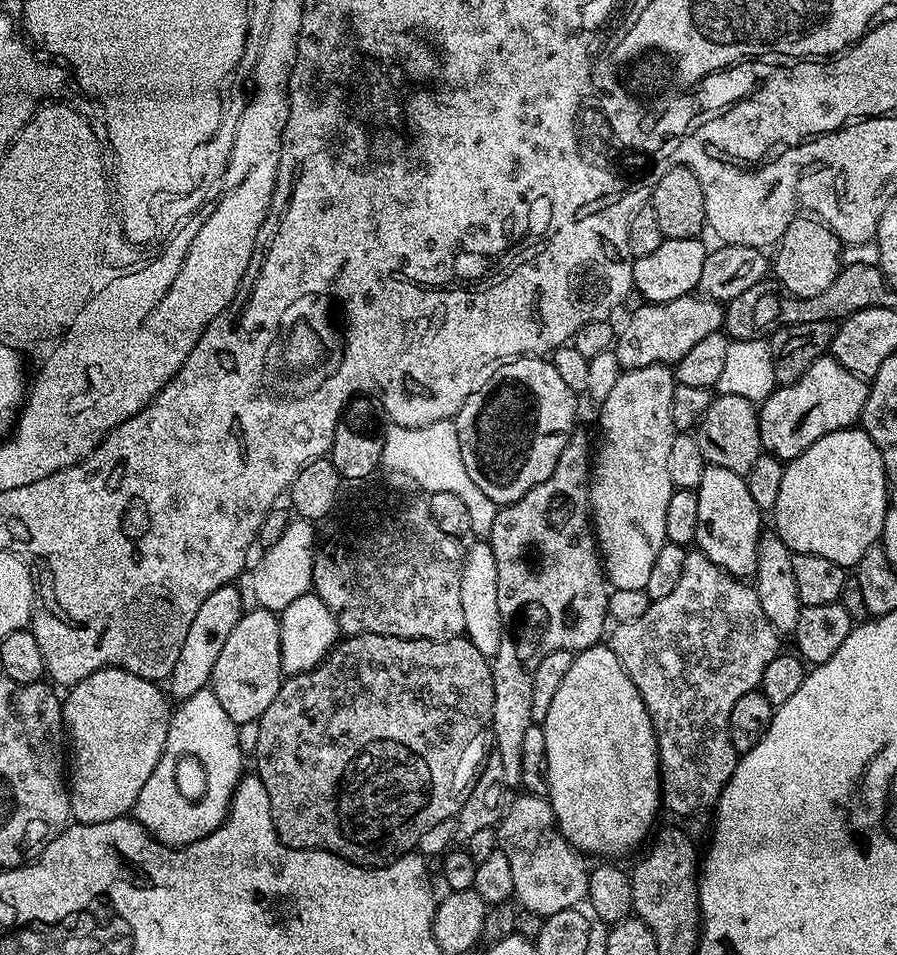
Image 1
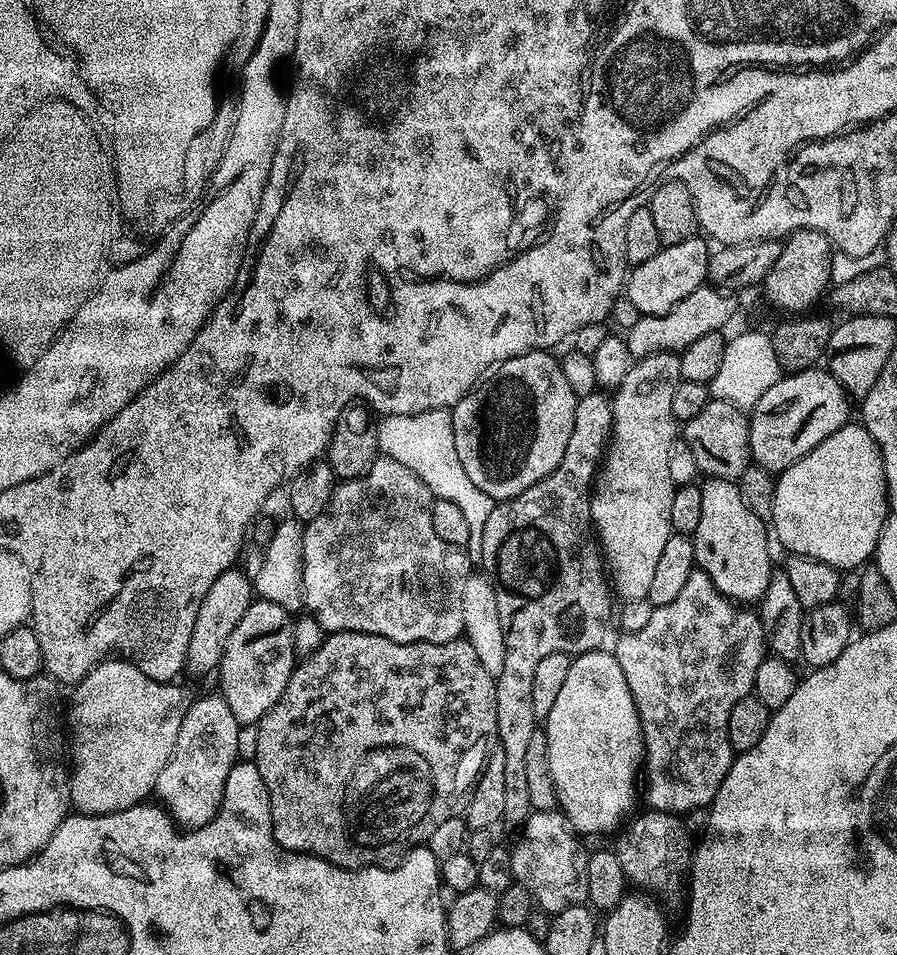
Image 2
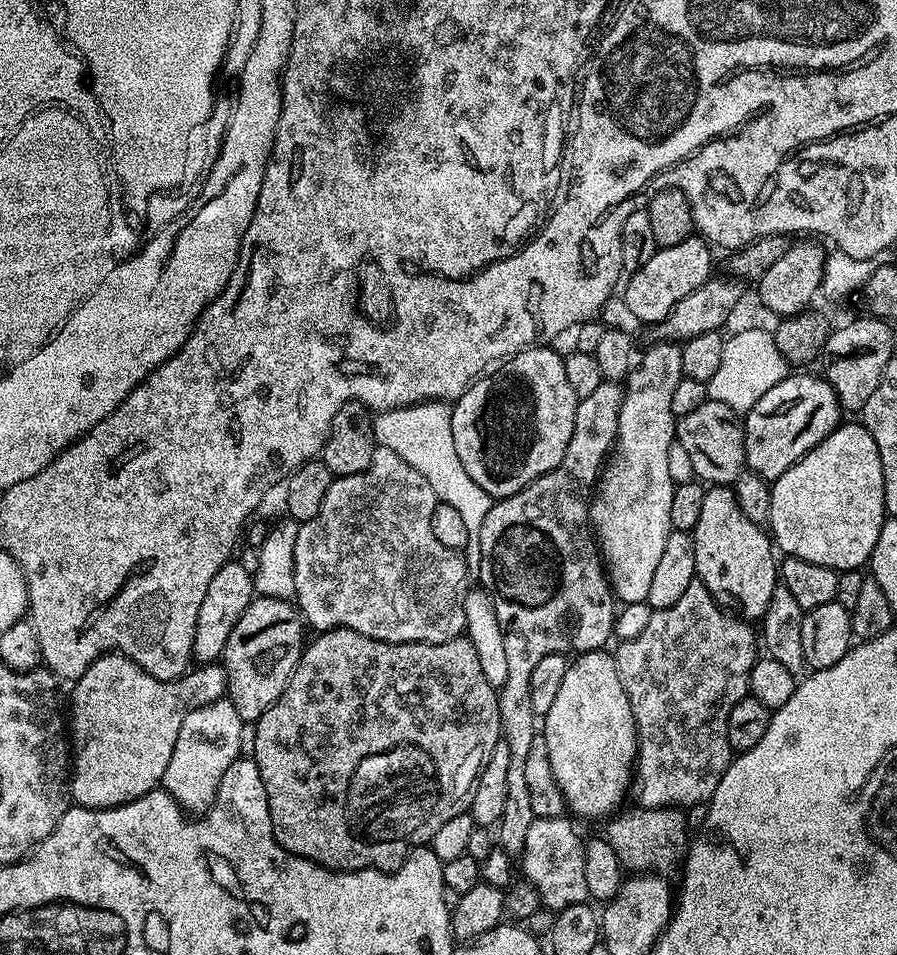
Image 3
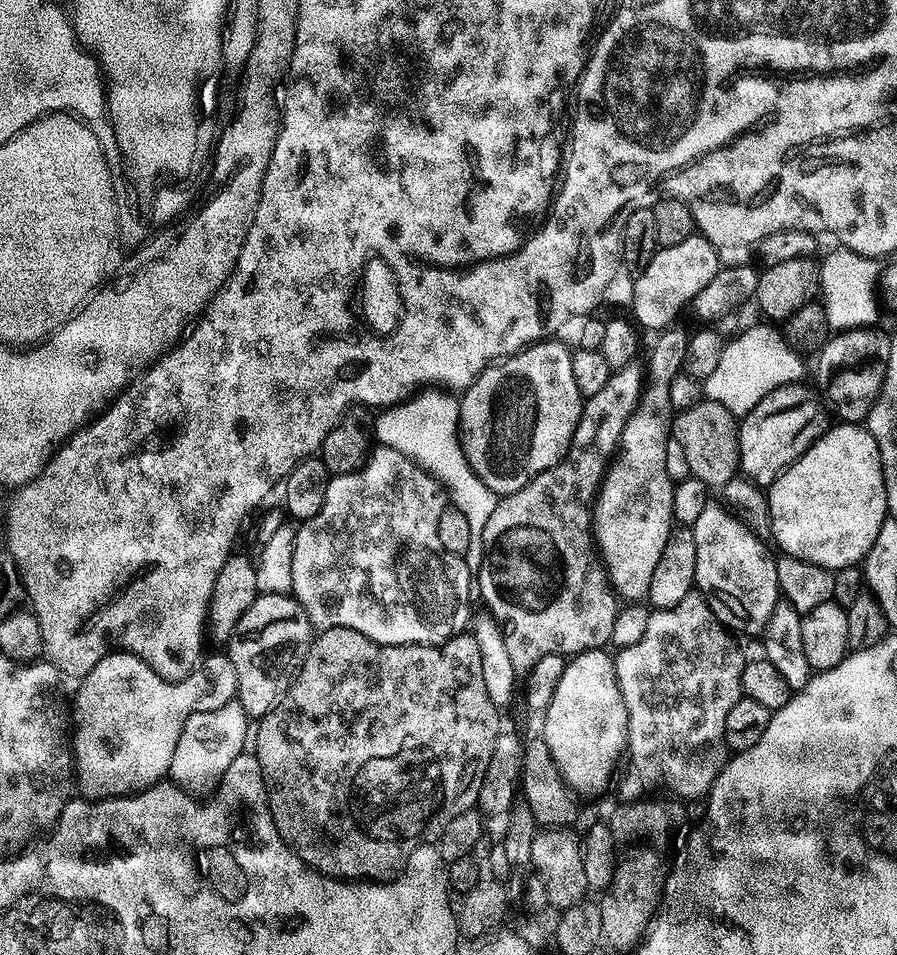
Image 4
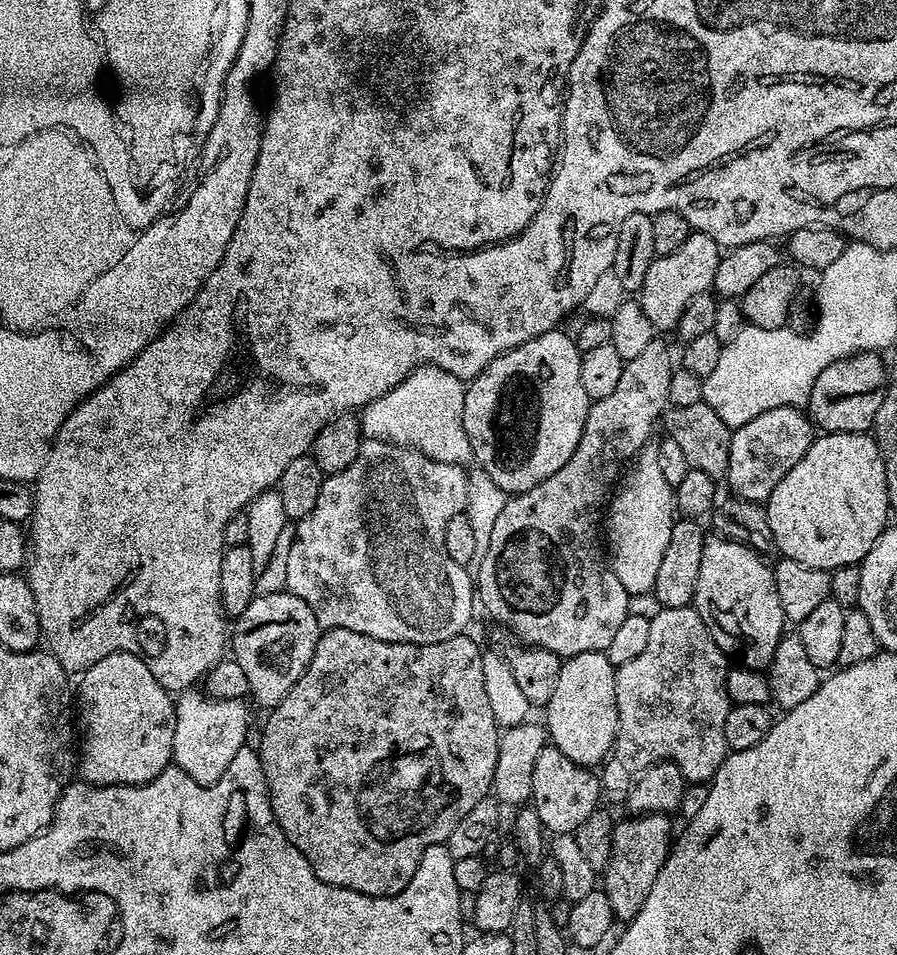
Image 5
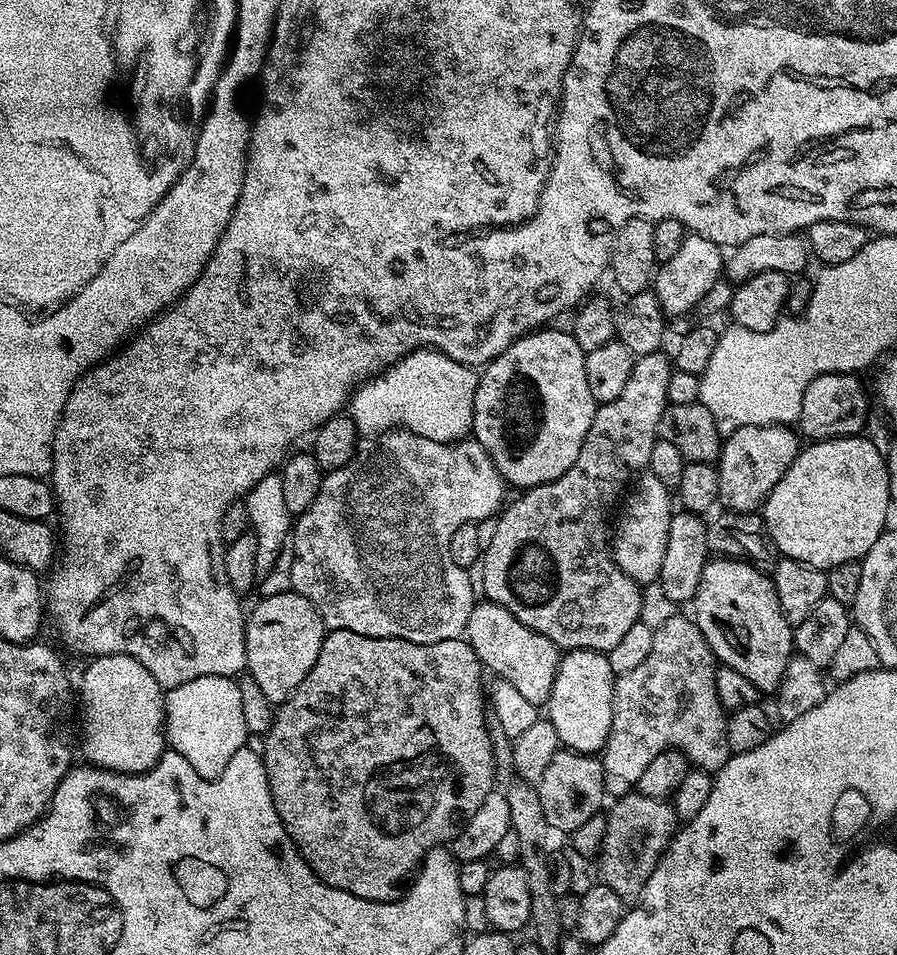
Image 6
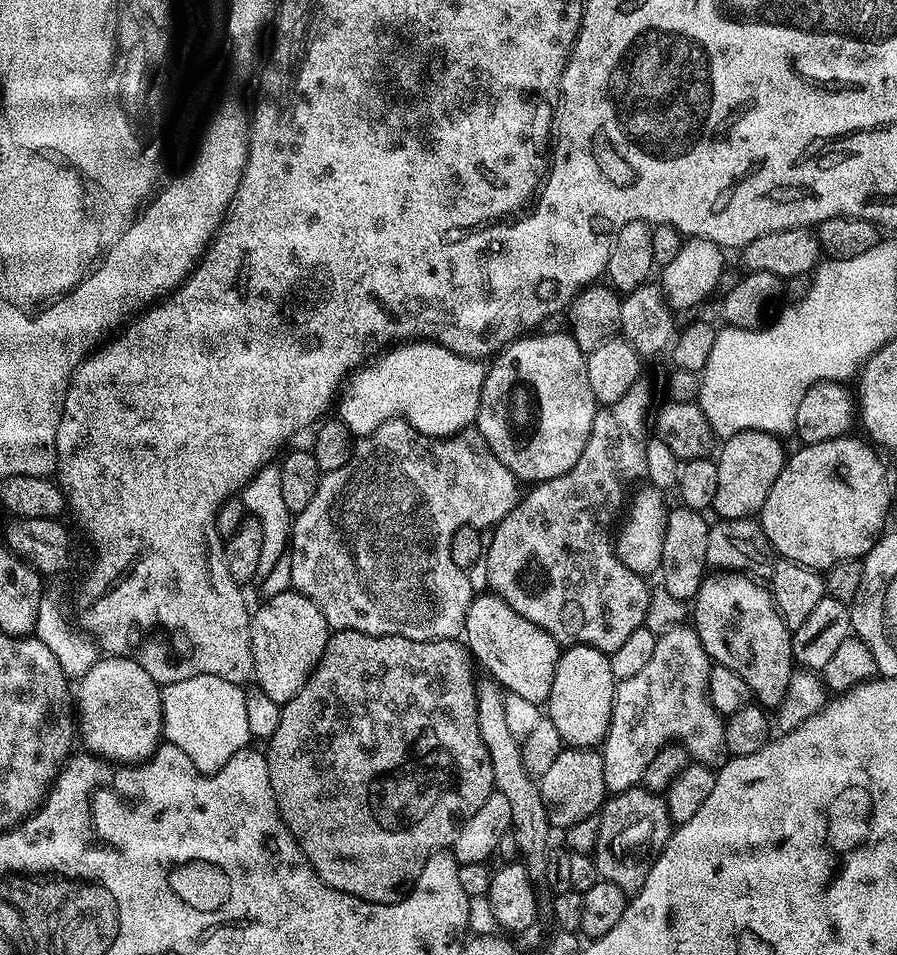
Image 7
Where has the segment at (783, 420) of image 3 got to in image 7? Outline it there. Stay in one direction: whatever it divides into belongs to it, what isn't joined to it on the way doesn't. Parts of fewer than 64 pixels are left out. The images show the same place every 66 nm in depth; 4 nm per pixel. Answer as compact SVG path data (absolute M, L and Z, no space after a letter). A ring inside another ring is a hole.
M739 432L727 437L715 457L718 466L718 491L711 511L721 520L746 520L755 517L770 494L770 486L782 474L786 451L779 439L766 432Z

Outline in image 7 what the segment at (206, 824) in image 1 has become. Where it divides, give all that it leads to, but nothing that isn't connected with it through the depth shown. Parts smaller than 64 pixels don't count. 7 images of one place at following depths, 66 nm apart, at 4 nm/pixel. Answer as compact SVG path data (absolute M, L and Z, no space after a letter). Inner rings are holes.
M198 674L182 682L165 684L160 690L160 722L167 743L178 746L198 771L211 774L222 770L234 754L250 744L246 714L247 695L238 684L226 682L214 674Z

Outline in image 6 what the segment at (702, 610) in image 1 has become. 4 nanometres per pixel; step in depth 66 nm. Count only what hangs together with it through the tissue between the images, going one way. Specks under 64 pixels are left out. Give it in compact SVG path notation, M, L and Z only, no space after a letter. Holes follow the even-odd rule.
M672 616L665 622L661 628L657 627L654 631L654 646L647 656L646 662L642 662L642 666L632 670L630 674L622 674L615 677L616 689L614 690L614 702L612 703L612 729L608 735L608 740L602 749L602 759L604 762L604 790L609 797L619 798L629 791L637 782L638 778L642 778L646 766L650 766L650 761L658 758L658 754L663 752L671 752L673 750L680 752L688 760L689 765L695 766L699 771L715 774L729 758L728 743L726 742L726 726L728 725L728 716L726 709L718 702L718 690L716 689L716 669L718 661L716 656L710 650L710 646L706 642L706 638L702 634L702 630L698 630L695 619L684 616Z

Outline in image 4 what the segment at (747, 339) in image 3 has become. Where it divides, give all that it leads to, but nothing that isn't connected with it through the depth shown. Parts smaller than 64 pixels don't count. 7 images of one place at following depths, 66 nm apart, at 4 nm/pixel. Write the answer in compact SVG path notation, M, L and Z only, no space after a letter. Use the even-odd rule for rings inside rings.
M760 322L757 328L748 328L741 336L736 336L733 340L729 339L724 345L722 359L718 362L718 367L714 369L714 374L710 374L710 378L702 381L705 397L726 406L726 410L730 410L737 418L742 418L750 410L754 410L754 406L758 406L758 402L771 392L803 381L800 379L804 376L805 357L785 340L783 331L776 329L775 332L772 328L775 327Z

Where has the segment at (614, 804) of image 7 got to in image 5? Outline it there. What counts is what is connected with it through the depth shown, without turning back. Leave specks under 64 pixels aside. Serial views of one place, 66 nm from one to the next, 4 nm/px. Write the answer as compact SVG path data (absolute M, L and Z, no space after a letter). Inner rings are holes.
M632 814L627 818L612 829L612 853L602 873L602 891L610 898L610 910L614 910L620 922L633 920L638 910L642 910L650 886L654 886L654 878L658 878L658 870L662 870L674 843L674 831L667 815Z

